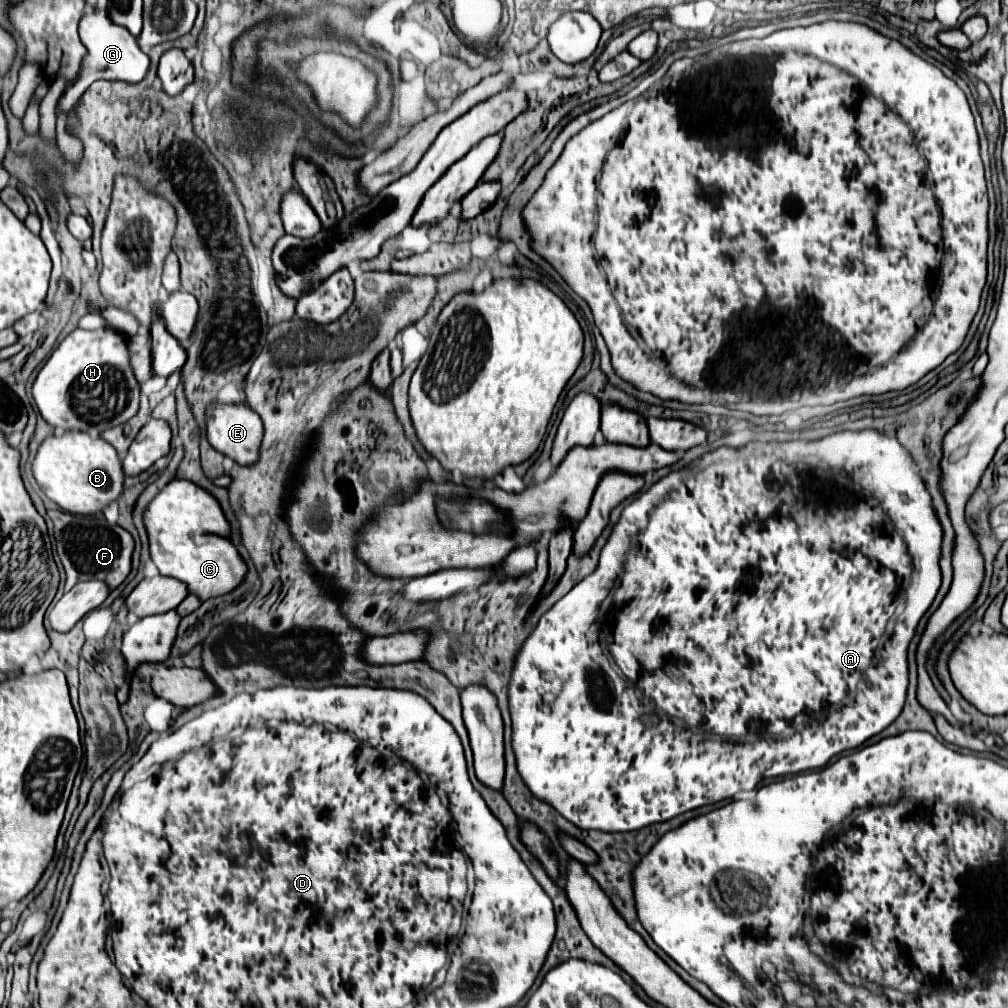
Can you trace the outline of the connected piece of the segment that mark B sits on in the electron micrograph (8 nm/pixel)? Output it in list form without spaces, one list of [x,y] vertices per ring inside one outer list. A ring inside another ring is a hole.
[[[64,431],[62,435],[50,435],[46,437],[40,447],[38,453],[32,461],[32,473],[36,483],[40,485],[42,493],[54,501],[60,509],[68,511],[68,513],[78,513],[78,515],[94,515],[98,511],[102,511],[110,501],[116,501],[122,493],[122,465],[118,461],[116,449],[112,449],[112,445],[108,445],[102,437],[94,439],[84,431]]]

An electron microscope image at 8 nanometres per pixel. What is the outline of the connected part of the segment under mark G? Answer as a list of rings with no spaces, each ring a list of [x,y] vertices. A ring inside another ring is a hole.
[[[104,11],[86,15],[80,21],[80,39],[84,47],[88,49],[88,55],[82,61],[80,75],[76,81],[68,85],[68,89],[62,93],[56,113],[70,113],[70,109],[76,105],[76,99],[98,79],[108,79],[108,81],[126,81],[126,83],[140,83],[150,67],[150,59],[146,53],[140,51],[136,37],[128,33],[128,29],[122,29],[120,25],[114,25]]]

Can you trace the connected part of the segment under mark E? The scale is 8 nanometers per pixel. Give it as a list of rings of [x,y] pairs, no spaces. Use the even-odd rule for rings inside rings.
[[[212,403],[206,409],[206,437],[214,449],[232,457],[240,465],[250,465],[258,459],[258,447],[264,429],[258,413],[246,403]]]

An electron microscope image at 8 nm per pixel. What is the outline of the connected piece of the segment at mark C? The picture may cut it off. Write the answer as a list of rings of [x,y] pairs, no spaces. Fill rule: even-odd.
[[[182,479],[170,481],[148,503],[142,519],[150,539],[150,557],[156,563],[158,571],[162,575],[168,575],[186,583],[190,593],[194,593],[202,601],[232,591],[244,579],[246,563],[242,561],[242,557],[238,561],[236,547],[226,539],[230,531],[228,521],[218,501],[210,493],[206,493],[202,487]],[[182,529],[194,531],[194,533],[188,537],[182,537]]]

